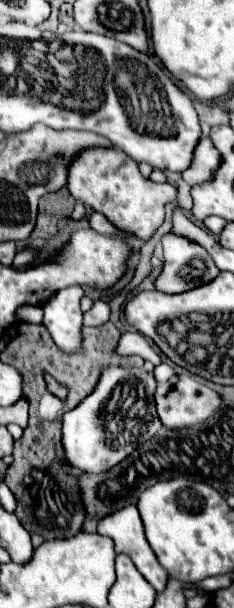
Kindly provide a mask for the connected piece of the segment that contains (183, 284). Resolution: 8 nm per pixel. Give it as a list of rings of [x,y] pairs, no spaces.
[[[164,234],[162,236],[162,248],[164,248],[164,266],[160,276],[156,278],[154,286],[160,292],[166,294],[180,294],[194,290],[202,284],[212,282],[218,276],[218,268],[200,248],[198,244],[192,244],[190,240],[184,240],[176,234]]]

